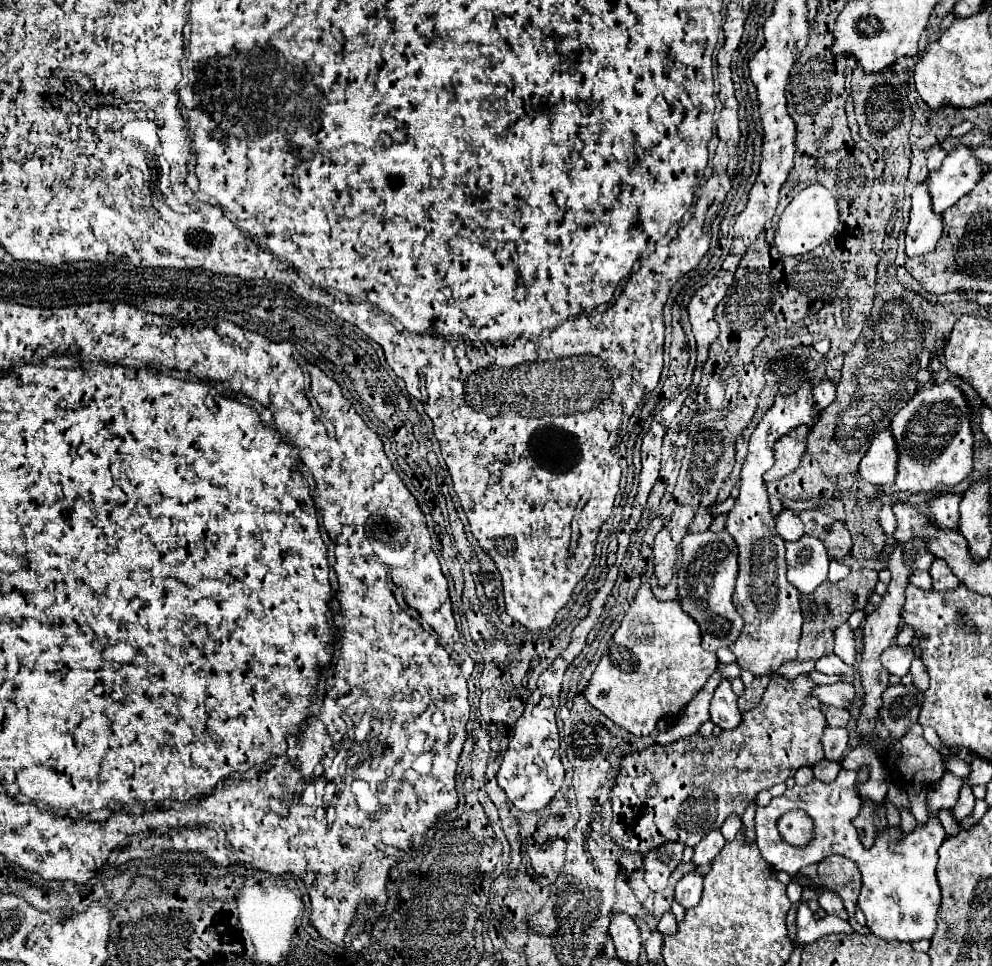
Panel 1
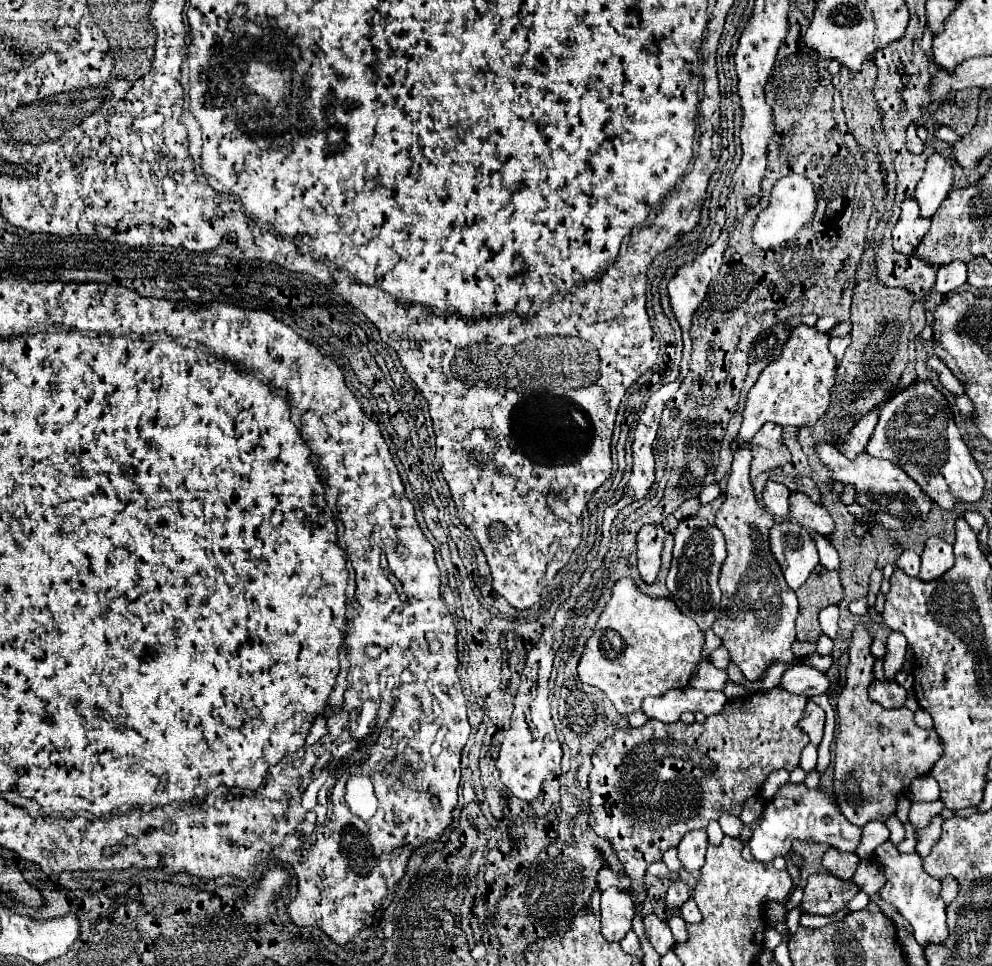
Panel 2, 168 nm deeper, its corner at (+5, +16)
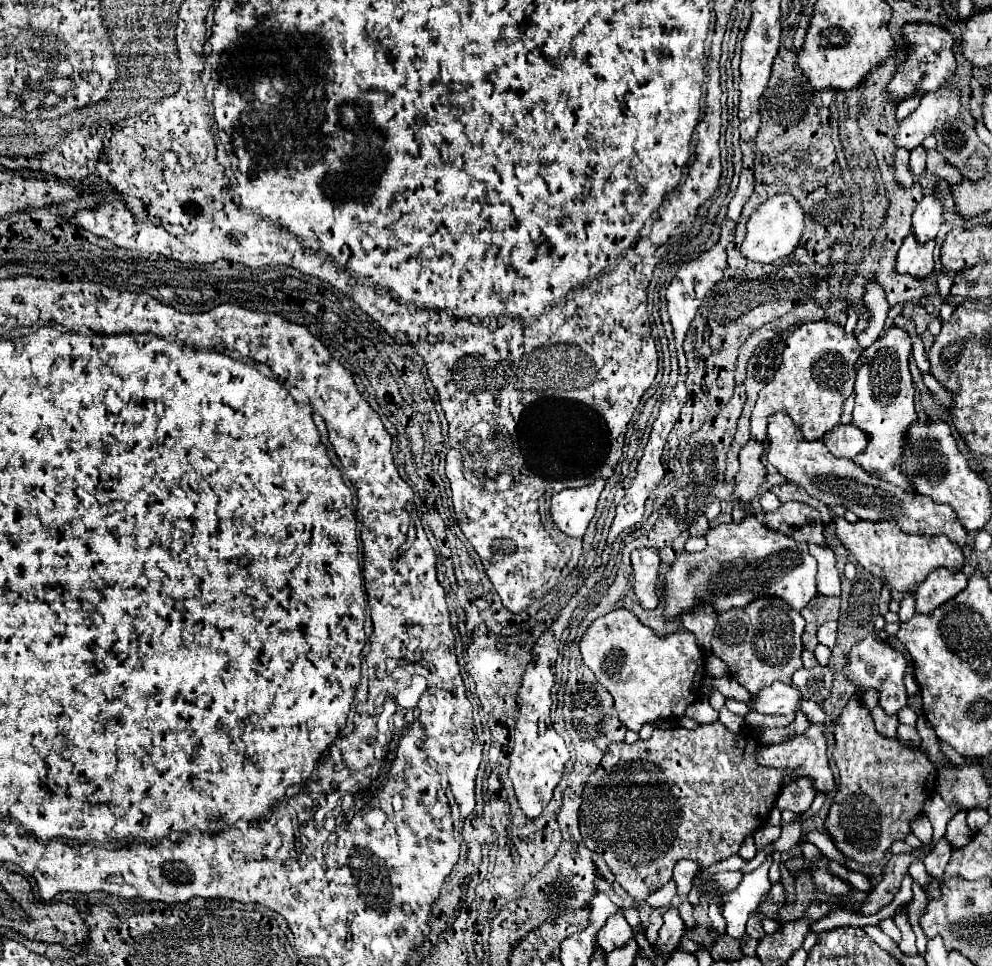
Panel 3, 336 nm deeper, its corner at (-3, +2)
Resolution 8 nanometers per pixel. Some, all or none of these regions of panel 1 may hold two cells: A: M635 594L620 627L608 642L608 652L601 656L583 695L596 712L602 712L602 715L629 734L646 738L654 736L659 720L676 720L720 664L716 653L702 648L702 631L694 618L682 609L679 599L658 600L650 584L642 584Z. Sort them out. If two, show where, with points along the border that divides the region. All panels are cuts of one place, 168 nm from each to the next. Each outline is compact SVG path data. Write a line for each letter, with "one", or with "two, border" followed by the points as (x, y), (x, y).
A: one

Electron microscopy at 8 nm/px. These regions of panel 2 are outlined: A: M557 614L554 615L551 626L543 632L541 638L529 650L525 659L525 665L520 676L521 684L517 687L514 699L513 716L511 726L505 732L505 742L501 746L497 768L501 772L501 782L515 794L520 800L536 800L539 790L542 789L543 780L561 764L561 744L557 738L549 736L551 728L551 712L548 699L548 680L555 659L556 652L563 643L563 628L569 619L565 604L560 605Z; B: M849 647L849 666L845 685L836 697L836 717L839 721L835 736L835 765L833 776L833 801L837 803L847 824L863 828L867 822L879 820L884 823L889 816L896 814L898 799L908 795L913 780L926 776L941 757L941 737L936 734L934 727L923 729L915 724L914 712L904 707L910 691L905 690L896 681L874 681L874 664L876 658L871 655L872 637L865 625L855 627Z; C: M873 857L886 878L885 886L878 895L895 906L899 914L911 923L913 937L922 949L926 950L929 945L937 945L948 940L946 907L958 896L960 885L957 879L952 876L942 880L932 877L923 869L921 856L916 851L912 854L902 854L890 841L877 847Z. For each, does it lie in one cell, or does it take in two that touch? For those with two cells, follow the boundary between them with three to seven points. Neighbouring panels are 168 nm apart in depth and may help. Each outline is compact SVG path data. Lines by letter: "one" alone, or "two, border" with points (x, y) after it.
A: one
B: two, border (873, 680), (867, 688), (867, 696), (870, 699), (887, 708), (903, 707)
C: two, border (940, 880), (939, 897), (947, 905)

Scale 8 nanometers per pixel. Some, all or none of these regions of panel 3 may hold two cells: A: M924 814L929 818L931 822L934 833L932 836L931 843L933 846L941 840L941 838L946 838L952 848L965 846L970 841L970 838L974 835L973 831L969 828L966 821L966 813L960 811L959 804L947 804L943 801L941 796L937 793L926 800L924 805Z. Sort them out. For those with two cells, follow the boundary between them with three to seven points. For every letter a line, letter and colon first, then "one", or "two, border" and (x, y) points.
A: two, border (959, 810), (946, 824), (944, 837)

